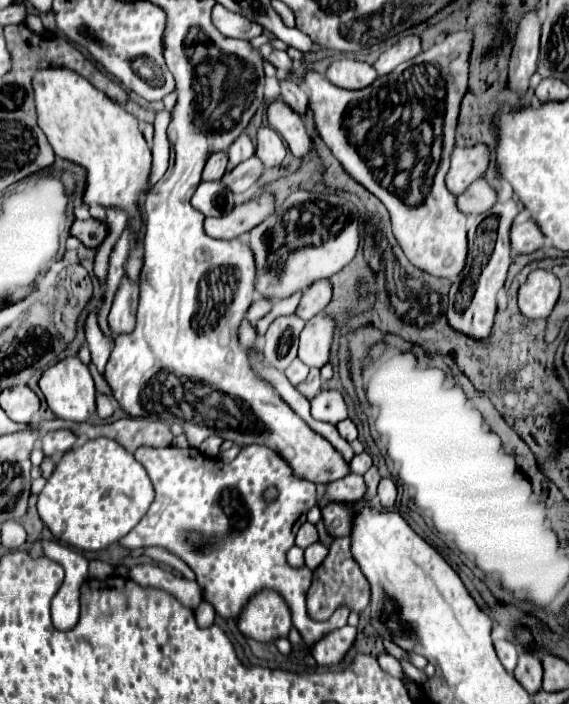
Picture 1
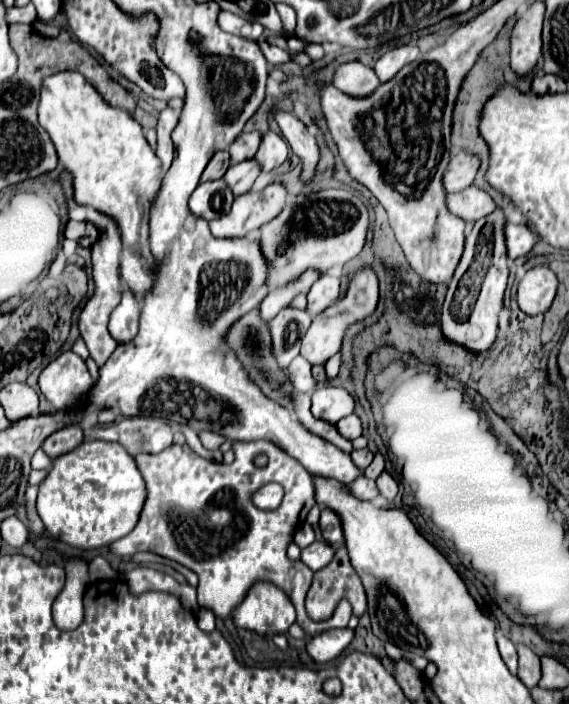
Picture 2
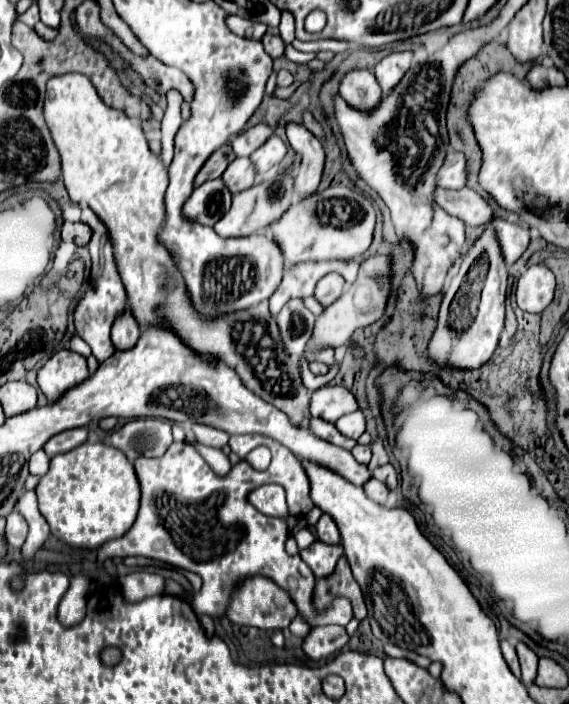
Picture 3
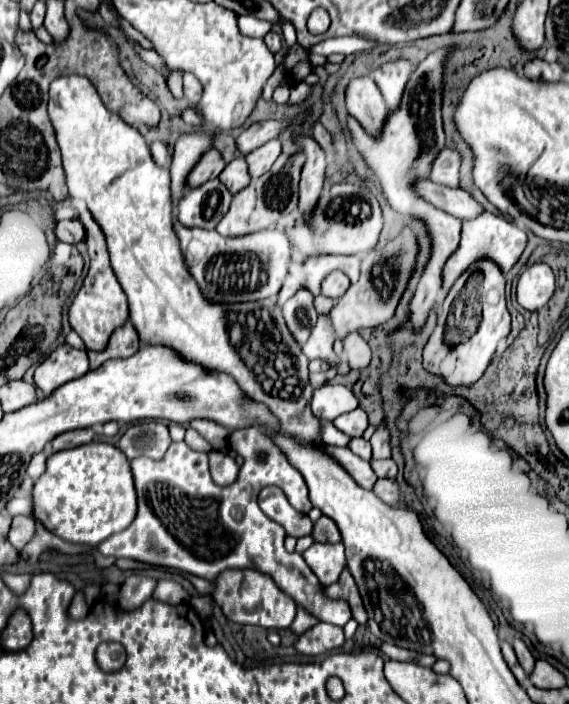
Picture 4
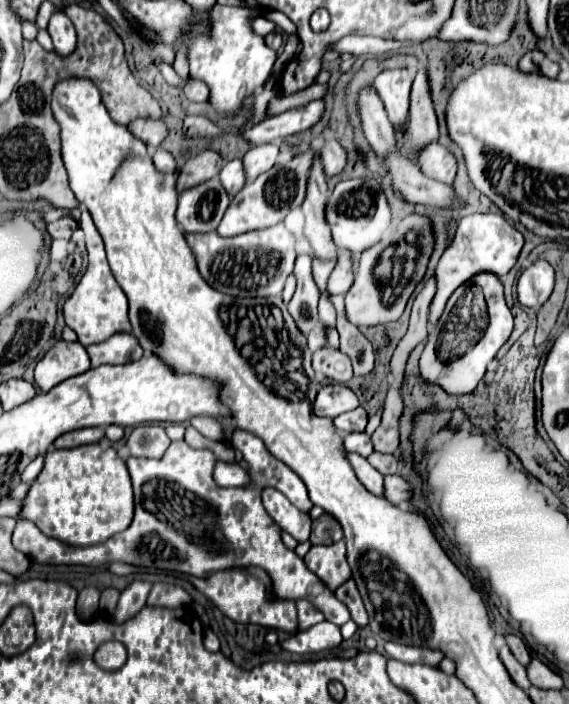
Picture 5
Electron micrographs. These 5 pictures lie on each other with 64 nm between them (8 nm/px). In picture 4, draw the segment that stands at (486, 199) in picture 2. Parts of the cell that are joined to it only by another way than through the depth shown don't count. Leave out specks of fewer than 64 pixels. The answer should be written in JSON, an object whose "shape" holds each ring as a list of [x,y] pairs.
{"shape":[[[424,180],[418,184],[418,192],[420,192],[420,196],[424,196],[424,200],[432,202],[436,208],[440,208],[460,220],[474,220],[476,216],[486,212],[480,206],[480,202],[476,202],[476,198],[470,196],[470,192],[466,192],[462,188],[456,188],[456,190],[444,188],[440,184]]]}

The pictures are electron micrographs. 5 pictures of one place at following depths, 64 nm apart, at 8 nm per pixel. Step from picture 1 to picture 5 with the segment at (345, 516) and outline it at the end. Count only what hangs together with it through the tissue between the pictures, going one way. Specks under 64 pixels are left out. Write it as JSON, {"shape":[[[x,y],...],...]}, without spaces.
{"shape":[[[322,514],[318,520],[312,522],[312,534],[310,534],[312,544],[334,544],[338,540],[342,540],[342,528],[332,516]]]}

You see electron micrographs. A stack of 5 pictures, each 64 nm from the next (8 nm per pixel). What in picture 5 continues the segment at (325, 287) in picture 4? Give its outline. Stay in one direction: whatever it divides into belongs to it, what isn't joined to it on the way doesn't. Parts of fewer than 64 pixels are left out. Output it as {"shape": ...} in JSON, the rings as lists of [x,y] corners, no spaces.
{"shape":[[[340,252],[340,260],[328,278],[328,286],[326,286],[328,294],[346,294],[348,288],[352,286],[354,274],[352,274],[350,258],[352,258],[350,252]]]}

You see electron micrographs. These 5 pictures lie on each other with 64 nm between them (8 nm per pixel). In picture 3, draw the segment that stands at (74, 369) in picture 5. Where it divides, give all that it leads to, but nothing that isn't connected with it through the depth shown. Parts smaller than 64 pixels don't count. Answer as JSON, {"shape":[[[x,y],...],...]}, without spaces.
{"shape":[[[60,350],[40,368],[38,386],[48,400],[56,402],[70,388],[88,380],[88,376],[90,372],[88,372],[84,356],[72,350]]]}

